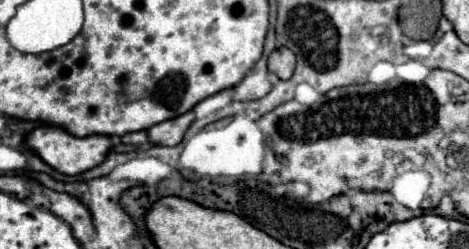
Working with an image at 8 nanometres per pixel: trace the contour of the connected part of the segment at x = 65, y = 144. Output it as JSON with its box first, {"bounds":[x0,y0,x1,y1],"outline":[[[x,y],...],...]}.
{"bounds":[27,125,111,175],"outline":[[[43,125],[37,127],[29,137],[27,137],[27,145],[39,153],[39,157],[51,165],[53,169],[57,169],[63,175],[79,175],[87,169],[93,169],[95,165],[99,165],[101,161],[105,161],[105,157],[109,155],[111,149],[111,137],[107,135],[89,135],[89,137],[75,137],[71,133],[67,133],[63,127],[55,127],[55,125]]]}

